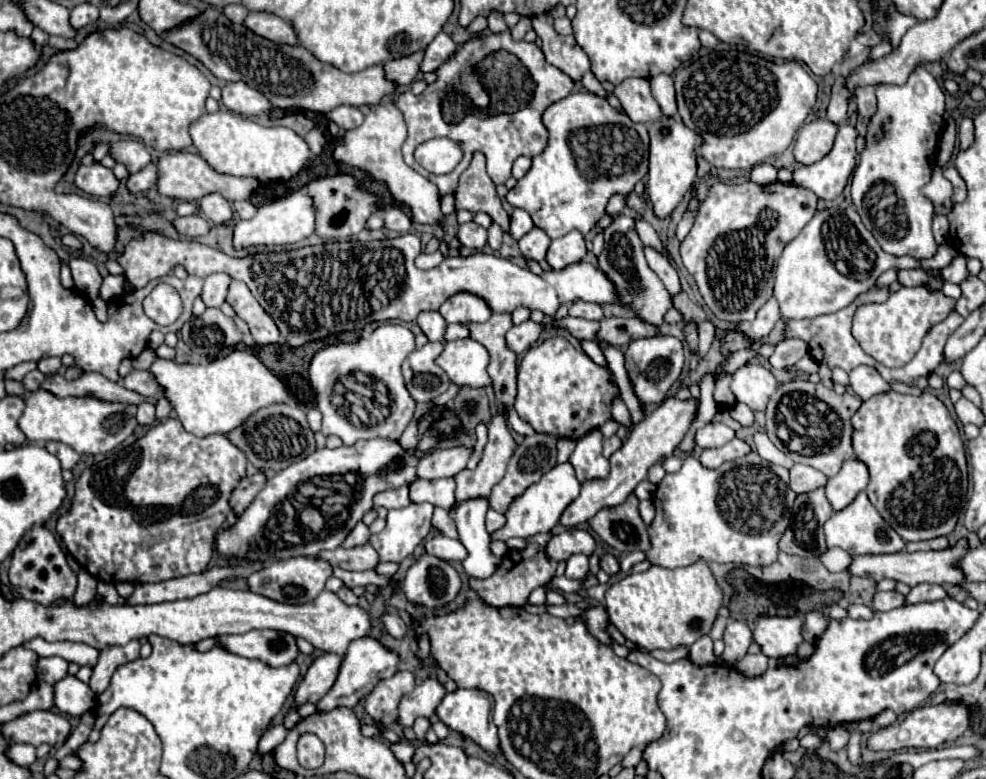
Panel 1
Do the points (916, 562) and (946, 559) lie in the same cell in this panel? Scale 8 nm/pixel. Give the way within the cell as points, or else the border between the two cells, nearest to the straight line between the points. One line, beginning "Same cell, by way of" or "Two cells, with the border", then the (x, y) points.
Same cell, by way of (931, 564)

